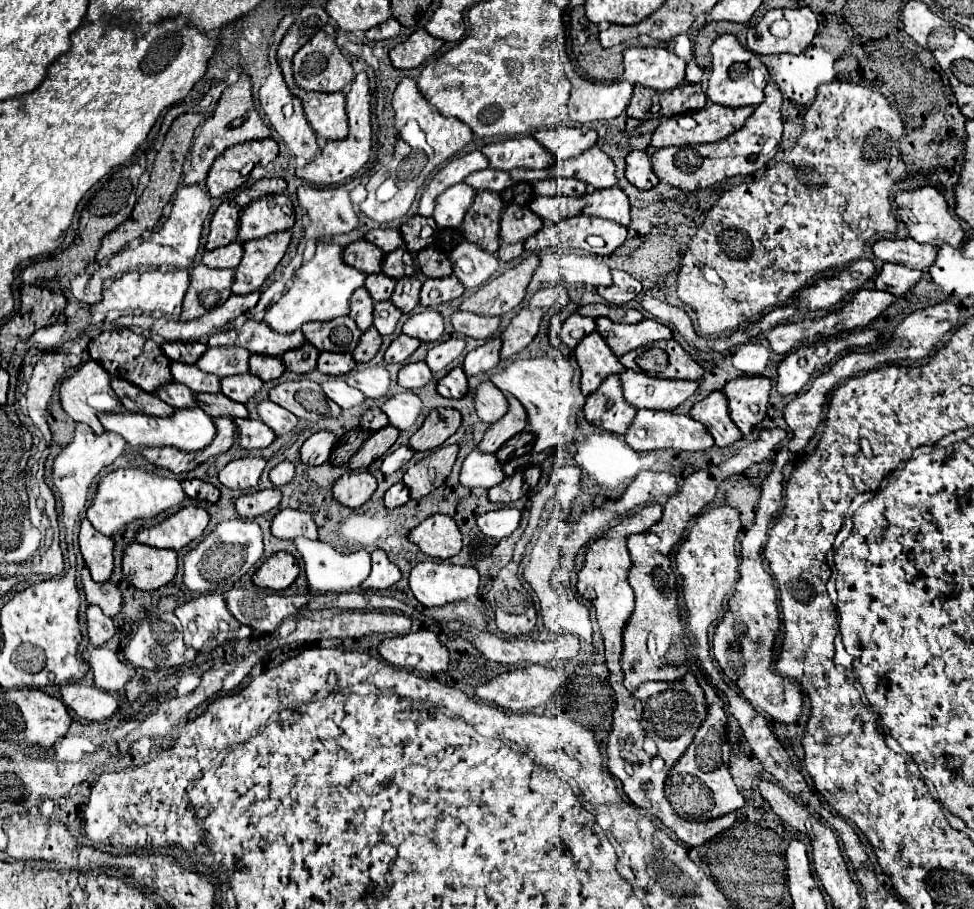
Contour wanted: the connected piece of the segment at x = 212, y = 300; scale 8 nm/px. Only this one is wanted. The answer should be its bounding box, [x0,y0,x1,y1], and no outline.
[181,264,233,320]

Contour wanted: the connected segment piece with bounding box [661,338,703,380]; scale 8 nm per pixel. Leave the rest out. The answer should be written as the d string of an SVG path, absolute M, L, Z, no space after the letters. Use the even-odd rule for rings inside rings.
M667 340L665 352L669 354L667 370L661 374L663 378L681 378L681 380L699 380L703 376L703 368L679 346L677 340Z

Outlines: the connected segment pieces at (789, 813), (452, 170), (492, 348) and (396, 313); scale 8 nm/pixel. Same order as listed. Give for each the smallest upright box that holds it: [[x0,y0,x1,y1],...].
[[759,780,811,834],[417,150,489,216],[463,340,501,376],[373,300,401,334]]

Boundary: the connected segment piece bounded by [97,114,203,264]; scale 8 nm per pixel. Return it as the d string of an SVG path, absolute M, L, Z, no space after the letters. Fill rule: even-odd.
M181 114L169 128L167 136L165 136L165 142L161 146L161 150L157 152L157 158L155 158L155 164L153 164L153 170L151 170L151 182L149 186L143 190L141 198L137 200L135 208L133 208L133 214L129 220L125 220L121 226L117 226L111 234L107 234L99 246L99 252L97 252L97 262L103 264L107 262L113 254L117 254L123 246L127 246L131 240L135 238L141 238L141 234L145 230L153 230L155 224L159 222L161 214L163 214L163 206L171 200L171 196L175 194L177 190L177 180L179 176L183 174L183 162L185 162L185 156L189 152L189 146L191 146L191 140L193 140L193 132L195 128L201 124L203 120L203 114Z

